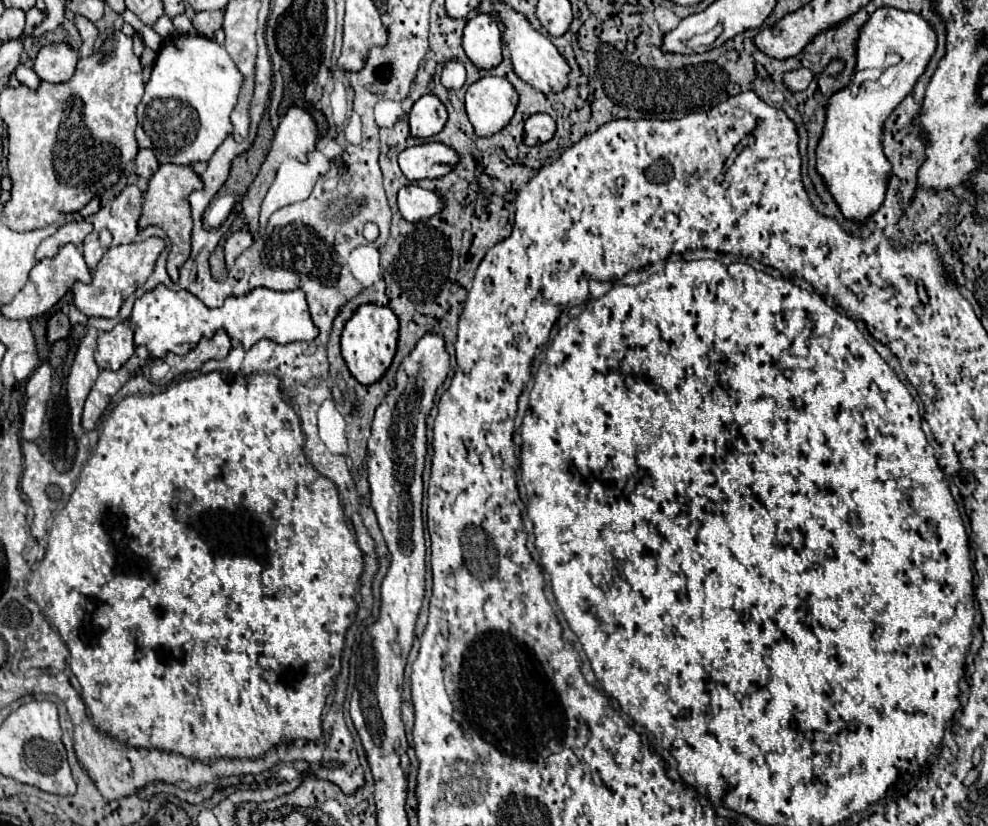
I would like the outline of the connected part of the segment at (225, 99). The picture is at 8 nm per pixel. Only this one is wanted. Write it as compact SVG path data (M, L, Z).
M177 35L173 39L165 39L153 63L151 79L145 85L145 95L137 105L139 147L151 149L159 163L191 165L195 161L209 161L221 141L233 131L229 115L237 105L241 83L243 77L237 65L233 65L225 47L217 45L213 39L207 39L205 35Z

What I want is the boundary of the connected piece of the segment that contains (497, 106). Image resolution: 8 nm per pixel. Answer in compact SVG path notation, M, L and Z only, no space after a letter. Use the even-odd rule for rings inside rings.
M485 75L465 91L465 109L477 137L491 137L501 131L517 107L517 91L509 81Z

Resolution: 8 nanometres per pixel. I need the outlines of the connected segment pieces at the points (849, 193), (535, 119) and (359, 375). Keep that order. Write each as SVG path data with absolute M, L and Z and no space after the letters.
M877 9L873 17L863 25L857 41L859 67L881 67L885 55L889 53L897 53L901 63L895 65L895 77L881 75L877 81L861 83L857 97L851 97L851 91L845 87L829 99L827 123L817 145L817 171L847 219L865 221L881 207L891 175L891 165L881 147L881 125L889 113L913 91L917 79L925 73L935 49L935 29L929 21L913 11Z
M535 113L525 121L525 145L539 145L555 135L555 121L547 113Z
M375 303L359 305L355 313L345 321L345 327L341 333L341 355L349 371L359 383L371 385L373 381L377 381L377 377L383 377L397 349L397 333L399 333L399 321L395 313L389 307L375 305Z

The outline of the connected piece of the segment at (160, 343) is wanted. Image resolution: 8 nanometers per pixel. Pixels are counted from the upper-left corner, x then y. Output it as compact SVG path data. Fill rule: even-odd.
M157 285L135 301L129 327L135 333L135 345L145 345L155 359L163 359L169 351L185 355L203 337L213 337L217 329L225 329L233 345L241 343L245 349L251 349L259 339L271 339L283 345L293 341L313 341L319 333L309 317L309 307L301 289L271 291L265 287L253 289L241 297L231 295L225 299L223 307L209 309L185 289L173 291L165 285Z

